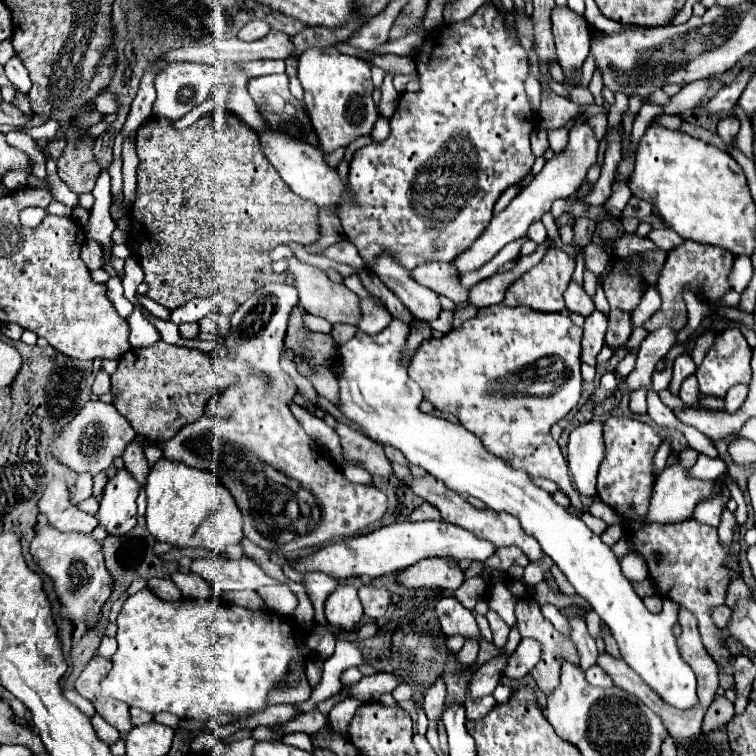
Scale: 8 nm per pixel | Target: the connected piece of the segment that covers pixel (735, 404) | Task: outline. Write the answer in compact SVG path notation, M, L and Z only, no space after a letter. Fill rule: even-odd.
M737 384L733 386L727 396L725 396L725 404L727 404L727 412L735 412L747 398L747 392L749 392L749 386L747 384Z

